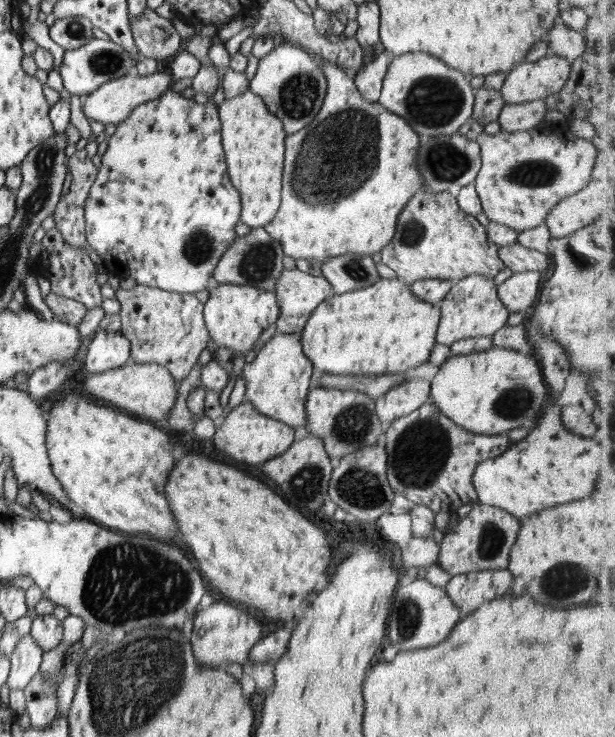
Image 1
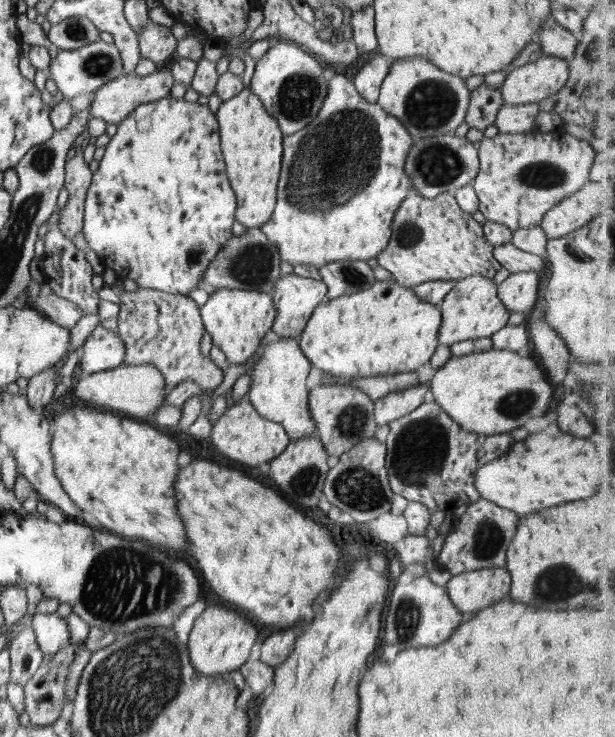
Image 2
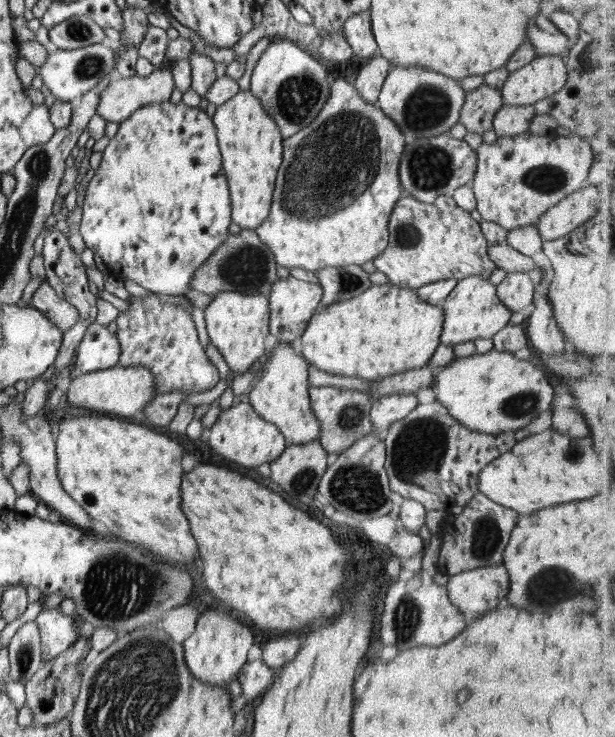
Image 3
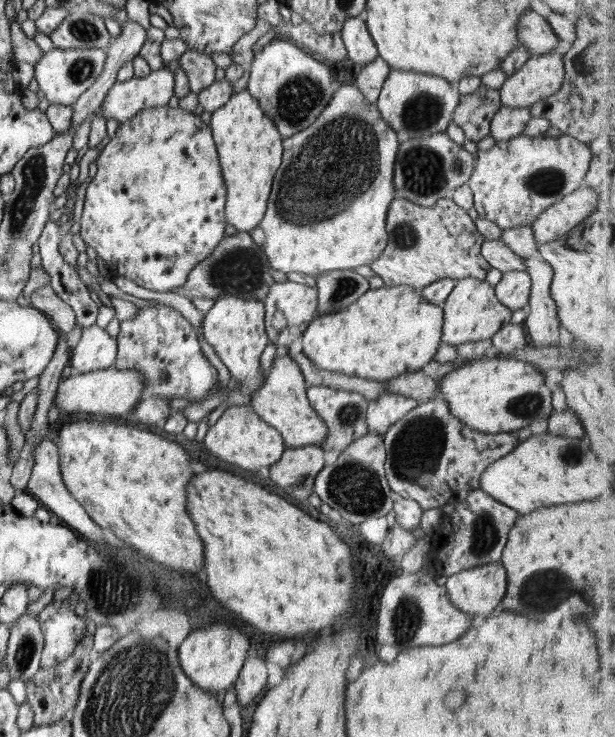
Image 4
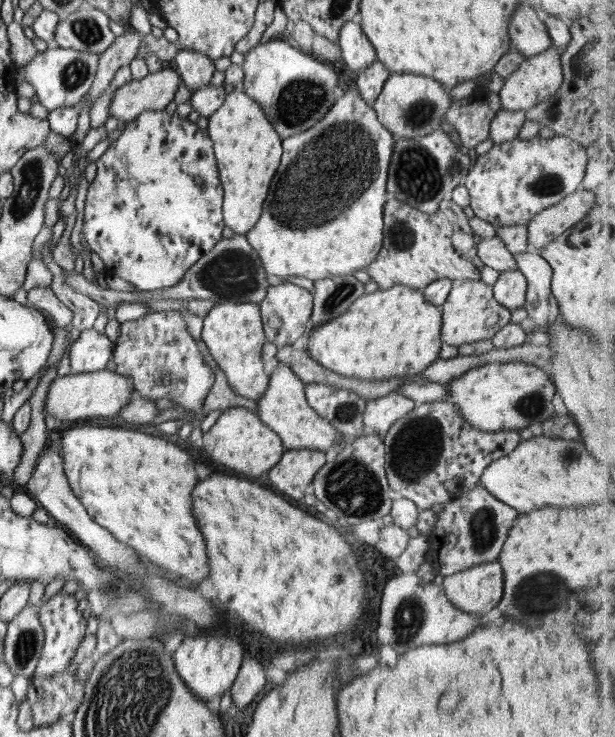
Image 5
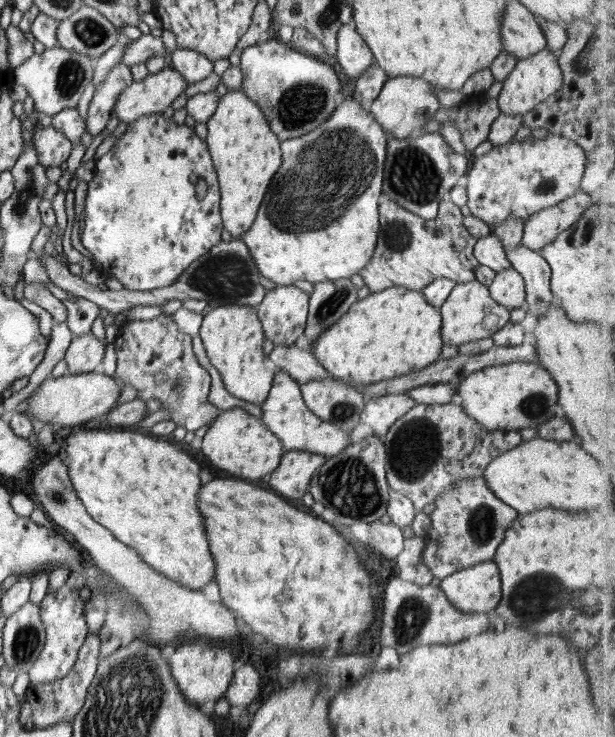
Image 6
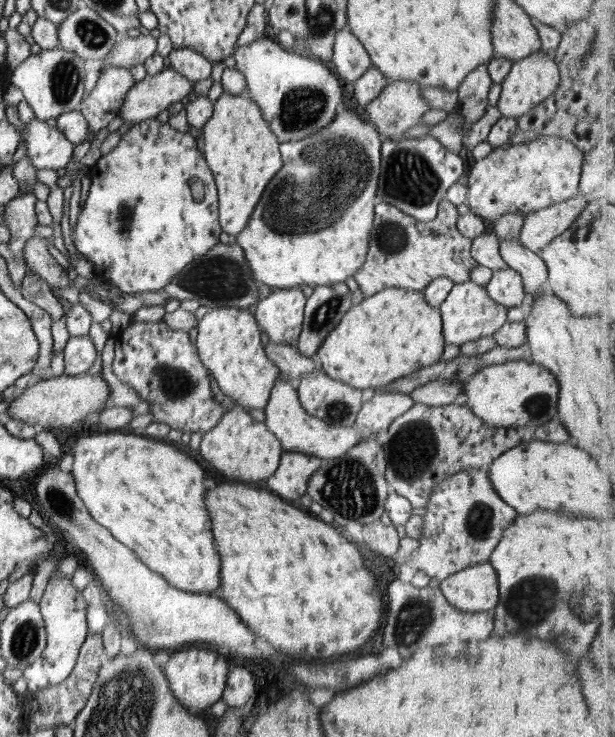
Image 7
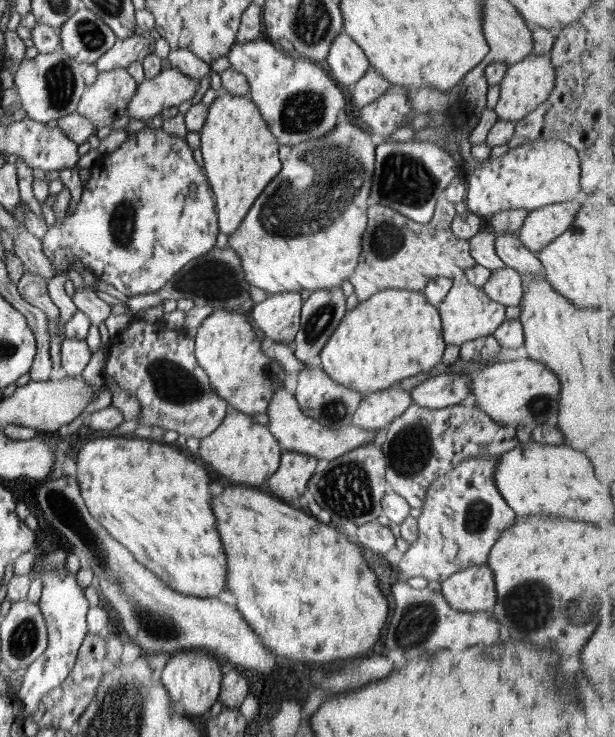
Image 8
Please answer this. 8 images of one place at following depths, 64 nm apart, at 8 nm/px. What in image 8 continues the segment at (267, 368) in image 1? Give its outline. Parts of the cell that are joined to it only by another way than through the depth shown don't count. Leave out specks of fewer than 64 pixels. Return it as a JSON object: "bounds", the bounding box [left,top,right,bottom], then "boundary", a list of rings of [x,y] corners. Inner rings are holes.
{"bounds":[267,387,380,460],"boundary":[[[286,387],[275,390],[267,408],[267,415],[270,419],[269,431],[276,437],[284,452],[294,451],[307,454],[318,460],[334,460],[359,446],[374,442],[380,434],[380,431],[364,430],[353,425],[328,429],[326,426],[322,426],[320,422],[308,418],[309,416],[306,416],[299,407],[295,395],[288,392]]]}

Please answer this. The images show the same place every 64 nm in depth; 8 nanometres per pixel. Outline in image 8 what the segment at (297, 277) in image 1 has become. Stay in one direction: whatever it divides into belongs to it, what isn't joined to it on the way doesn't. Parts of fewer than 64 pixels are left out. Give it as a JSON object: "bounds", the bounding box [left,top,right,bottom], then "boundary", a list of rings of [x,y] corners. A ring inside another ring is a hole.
{"bounds":[251,292,302,345],"boundary":[[[298,292],[268,294],[266,299],[252,307],[251,314],[254,324],[264,332],[265,336],[276,342],[292,345],[301,325],[302,296]]]}

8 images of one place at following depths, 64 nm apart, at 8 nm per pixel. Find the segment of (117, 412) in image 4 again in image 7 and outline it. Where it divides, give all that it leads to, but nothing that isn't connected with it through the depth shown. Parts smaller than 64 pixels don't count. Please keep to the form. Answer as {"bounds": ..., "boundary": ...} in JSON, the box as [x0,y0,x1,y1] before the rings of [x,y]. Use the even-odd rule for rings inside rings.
{"bounds":[7,374,111,430],"boundary":[[[102,374],[87,375],[49,375],[29,386],[24,393],[14,396],[14,401],[7,409],[10,420],[26,422],[30,426],[38,426],[41,430],[54,428],[73,428],[85,422],[91,416],[100,413],[111,404],[110,386]]]}

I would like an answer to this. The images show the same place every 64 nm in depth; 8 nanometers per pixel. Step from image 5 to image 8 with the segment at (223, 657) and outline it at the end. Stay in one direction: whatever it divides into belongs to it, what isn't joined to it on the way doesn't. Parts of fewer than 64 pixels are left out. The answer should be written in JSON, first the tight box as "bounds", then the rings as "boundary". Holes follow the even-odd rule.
{"bounds":[160,650,222,716],"boundary":[[[200,650],[171,656],[162,671],[160,680],[180,714],[200,716],[207,714],[209,708],[218,701],[222,679],[222,668],[218,661],[212,655],[204,654]]]}

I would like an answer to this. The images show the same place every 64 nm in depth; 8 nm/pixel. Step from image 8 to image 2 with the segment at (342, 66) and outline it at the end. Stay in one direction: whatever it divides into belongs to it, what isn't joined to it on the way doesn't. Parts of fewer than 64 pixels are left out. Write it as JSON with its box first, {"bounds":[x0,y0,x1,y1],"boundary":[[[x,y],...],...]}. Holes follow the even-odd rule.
{"bounds":[345,5,379,52],"boundary":[[[372,5],[365,6],[360,10],[354,11],[348,16],[345,25],[351,25],[353,28],[353,39],[358,50],[372,52],[379,44],[375,33],[375,8]]]}

